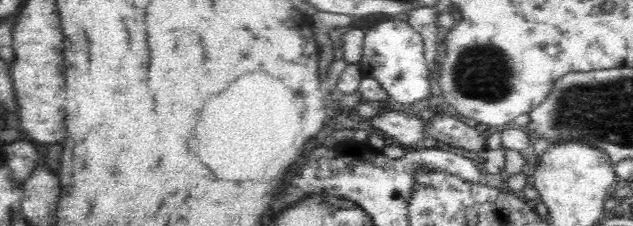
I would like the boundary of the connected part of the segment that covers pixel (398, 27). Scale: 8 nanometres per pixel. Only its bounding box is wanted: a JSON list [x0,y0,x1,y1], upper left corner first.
[359,20,438,104]

